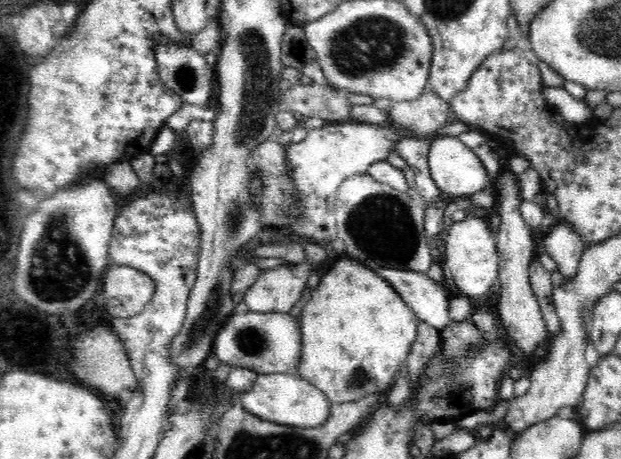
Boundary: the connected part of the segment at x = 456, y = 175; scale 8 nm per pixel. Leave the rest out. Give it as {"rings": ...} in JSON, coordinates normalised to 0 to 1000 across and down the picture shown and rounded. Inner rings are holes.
{"rings":[[[709,296],[697,303],[689,327],[694,386],[702,405],[723,429],[757,427],[775,416],[791,394],[784,373],[763,329],[758,329],[736,296]]]}

